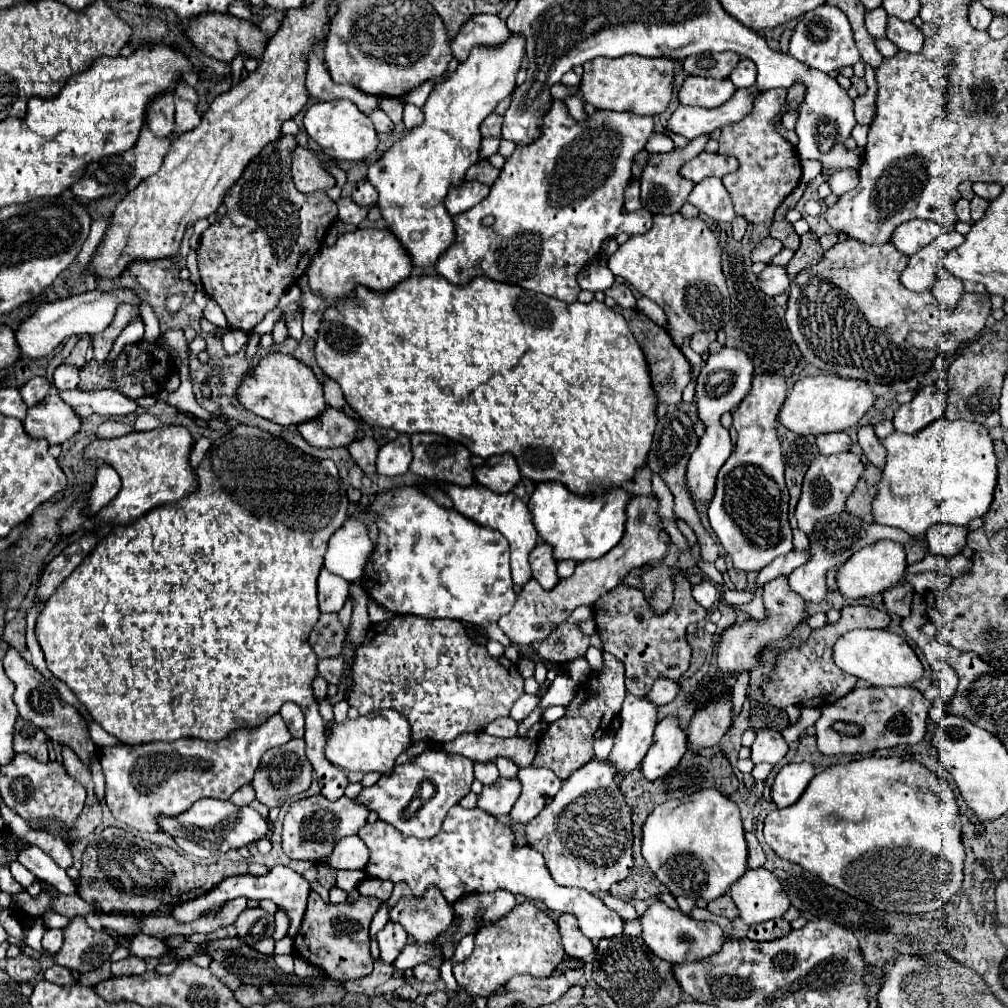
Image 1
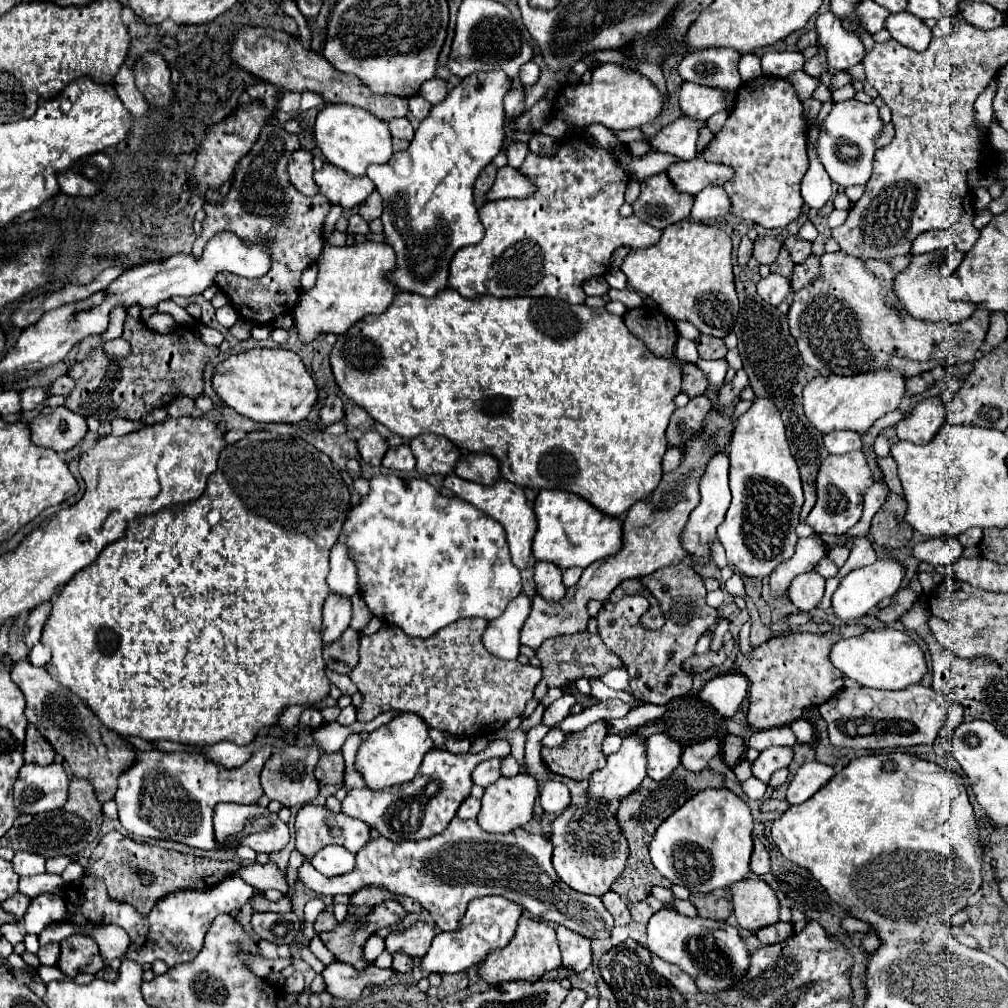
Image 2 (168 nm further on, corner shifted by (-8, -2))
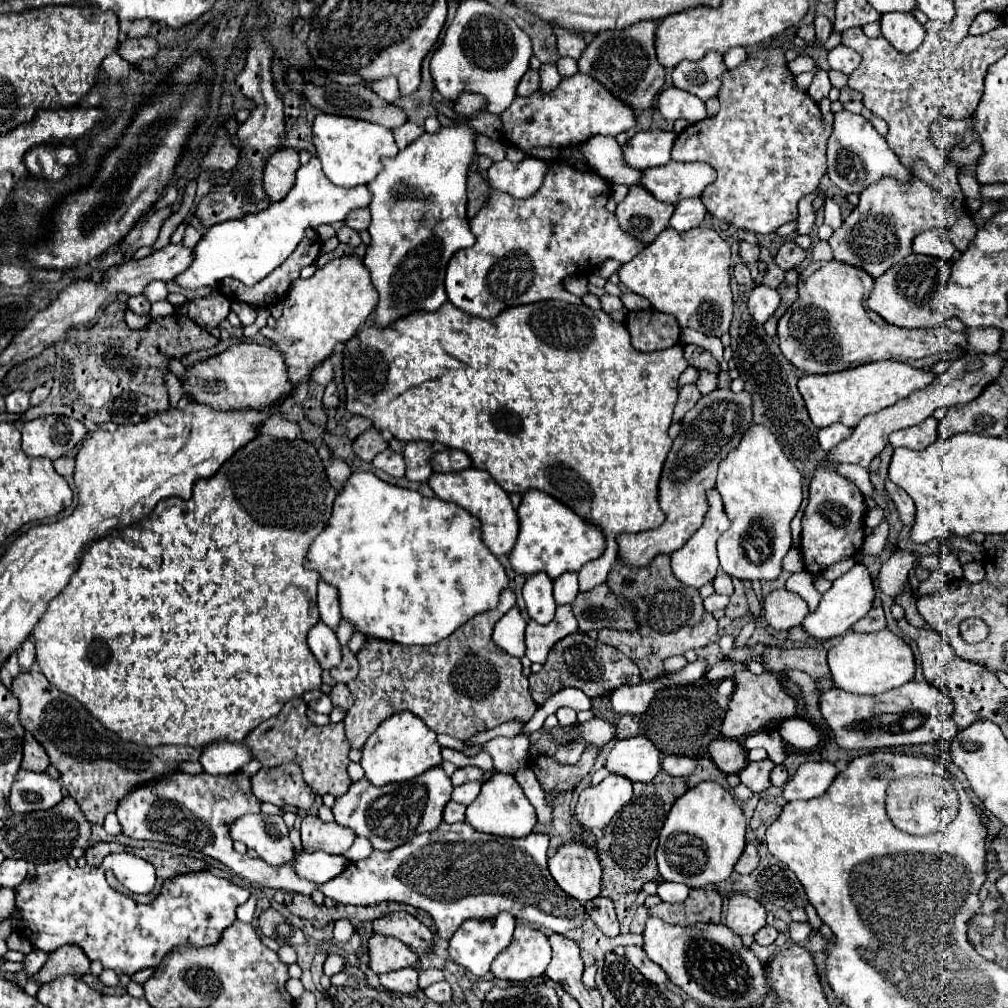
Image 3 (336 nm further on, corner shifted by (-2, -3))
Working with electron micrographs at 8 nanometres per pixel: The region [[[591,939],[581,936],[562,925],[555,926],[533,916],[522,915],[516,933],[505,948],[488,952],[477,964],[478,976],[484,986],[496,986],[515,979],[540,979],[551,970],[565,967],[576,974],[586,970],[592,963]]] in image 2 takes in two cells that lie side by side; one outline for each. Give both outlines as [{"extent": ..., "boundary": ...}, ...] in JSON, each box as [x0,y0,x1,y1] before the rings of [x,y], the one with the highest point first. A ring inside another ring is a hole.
[{"extent":[477,915,562,988],"boundary":[[[522,915],[519,919],[516,933],[505,948],[491,950],[477,964],[480,982],[486,988],[515,979],[540,979],[547,972],[560,967],[562,967],[562,954],[557,942],[556,926],[529,915]]]},{"extent":[557,925,592,974],"boundary":[[[557,925],[557,942],[562,954],[562,967],[576,974],[586,970],[592,963],[591,939],[578,932]]]}]

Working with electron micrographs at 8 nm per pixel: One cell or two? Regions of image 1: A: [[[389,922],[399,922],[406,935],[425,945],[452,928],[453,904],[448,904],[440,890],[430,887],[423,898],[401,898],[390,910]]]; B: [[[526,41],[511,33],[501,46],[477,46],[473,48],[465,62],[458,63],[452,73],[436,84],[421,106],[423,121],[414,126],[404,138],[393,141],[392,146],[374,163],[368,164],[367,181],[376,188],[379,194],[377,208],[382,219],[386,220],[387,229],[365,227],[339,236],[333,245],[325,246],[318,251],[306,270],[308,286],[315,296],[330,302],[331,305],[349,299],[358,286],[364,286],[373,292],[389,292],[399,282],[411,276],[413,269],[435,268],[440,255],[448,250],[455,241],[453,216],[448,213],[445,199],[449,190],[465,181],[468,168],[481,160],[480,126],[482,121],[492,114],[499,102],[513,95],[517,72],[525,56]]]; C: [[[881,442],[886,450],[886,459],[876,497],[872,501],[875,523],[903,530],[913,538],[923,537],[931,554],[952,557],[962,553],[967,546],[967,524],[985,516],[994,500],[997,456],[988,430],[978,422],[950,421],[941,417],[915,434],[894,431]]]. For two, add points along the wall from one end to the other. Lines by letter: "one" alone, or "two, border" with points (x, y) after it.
A: one
B: two, border (387, 229), (399, 241), (413, 268)
C: two, border (965, 527), (945, 522), (939, 523), (931, 527), (924, 534), (924, 537)

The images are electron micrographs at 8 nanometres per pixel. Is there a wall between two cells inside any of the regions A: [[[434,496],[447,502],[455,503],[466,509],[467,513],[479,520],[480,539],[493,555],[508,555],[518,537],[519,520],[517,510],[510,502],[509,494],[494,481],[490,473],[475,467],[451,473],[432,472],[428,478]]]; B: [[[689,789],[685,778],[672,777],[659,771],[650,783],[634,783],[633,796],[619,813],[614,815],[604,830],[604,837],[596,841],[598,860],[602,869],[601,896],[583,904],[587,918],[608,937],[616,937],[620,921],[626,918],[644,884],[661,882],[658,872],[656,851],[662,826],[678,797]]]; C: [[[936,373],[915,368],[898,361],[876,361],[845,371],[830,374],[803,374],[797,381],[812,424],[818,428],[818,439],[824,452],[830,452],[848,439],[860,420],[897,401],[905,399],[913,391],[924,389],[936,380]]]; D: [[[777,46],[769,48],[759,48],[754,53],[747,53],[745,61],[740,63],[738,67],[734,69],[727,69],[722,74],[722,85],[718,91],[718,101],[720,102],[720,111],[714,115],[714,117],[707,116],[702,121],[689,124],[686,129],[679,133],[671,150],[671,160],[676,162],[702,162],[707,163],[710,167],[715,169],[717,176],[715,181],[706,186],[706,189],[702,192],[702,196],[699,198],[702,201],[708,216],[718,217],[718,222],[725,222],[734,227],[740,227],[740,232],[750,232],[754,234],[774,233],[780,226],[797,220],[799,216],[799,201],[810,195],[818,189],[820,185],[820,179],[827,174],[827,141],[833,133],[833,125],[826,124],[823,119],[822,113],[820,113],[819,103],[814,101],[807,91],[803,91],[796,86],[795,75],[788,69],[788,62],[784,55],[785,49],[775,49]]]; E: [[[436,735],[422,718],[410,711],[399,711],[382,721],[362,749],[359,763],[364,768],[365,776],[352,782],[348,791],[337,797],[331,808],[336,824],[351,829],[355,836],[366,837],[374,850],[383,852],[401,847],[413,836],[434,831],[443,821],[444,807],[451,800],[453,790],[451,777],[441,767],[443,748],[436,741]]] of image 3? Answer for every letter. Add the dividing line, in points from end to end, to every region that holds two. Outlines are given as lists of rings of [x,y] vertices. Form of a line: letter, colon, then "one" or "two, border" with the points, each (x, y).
A: one
B: two, border (601, 896), (610, 901), (615, 910), (616, 917), (620, 920)
C: two, border (852, 428), (842, 422), (834, 422), (818, 430)
D: one
E: two, border (440, 766), (430, 768), (413, 779), (388, 782), (382, 786), (373, 784), (365, 775)

